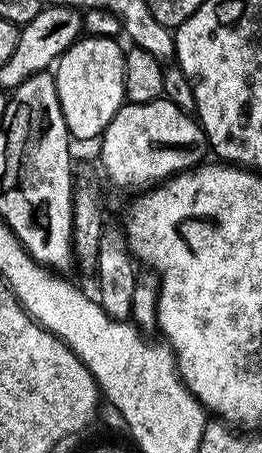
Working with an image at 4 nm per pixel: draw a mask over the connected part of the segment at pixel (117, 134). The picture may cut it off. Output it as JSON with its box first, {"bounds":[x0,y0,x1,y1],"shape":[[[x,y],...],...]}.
{"bounds":[100,98,208,190],"shape":[[[164,98],[143,104],[123,104],[102,132],[101,144],[100,168],[105,179],[110,179],[118,188],[138,188],[134,190],[149,190],[171,176],[189,172],[208,156],[206,132],[201,124],[191,113]]]}

